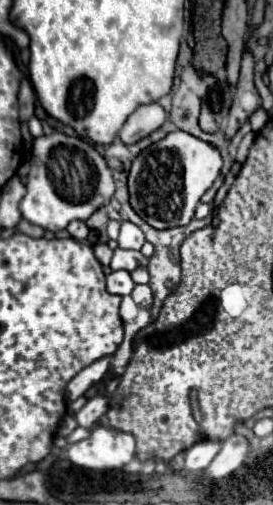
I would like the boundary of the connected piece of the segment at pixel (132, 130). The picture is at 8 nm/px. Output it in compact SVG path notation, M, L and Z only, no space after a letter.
M149 103L149 105L139 105L129 119L125 121L125 125L119 131L119 137L123 143L133 145L139 139L147 137L149 133L153 133L155 129L161 127L161 123L165 121L165 111L159 103Z

